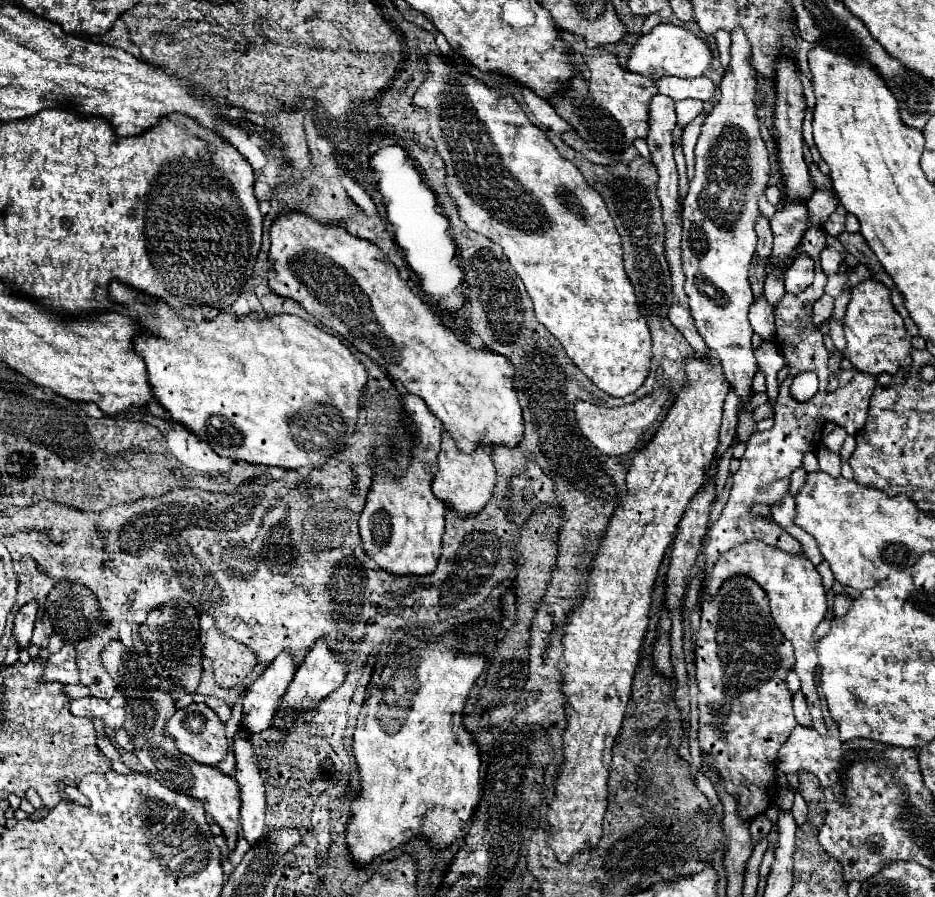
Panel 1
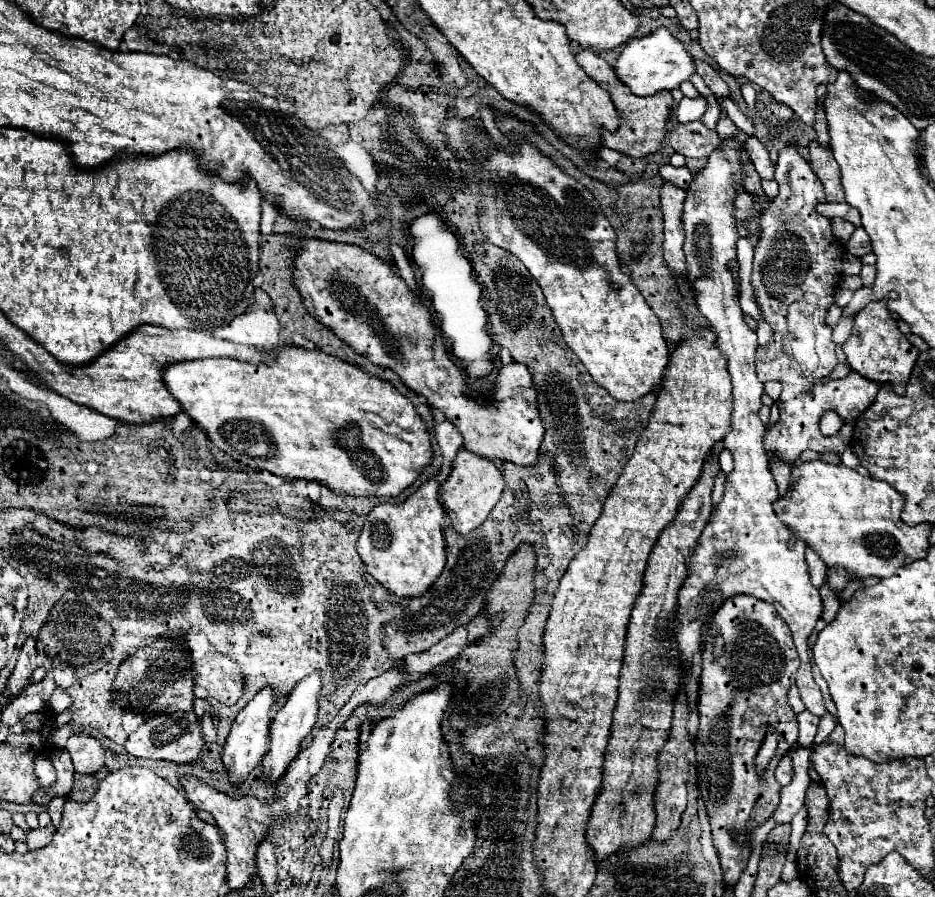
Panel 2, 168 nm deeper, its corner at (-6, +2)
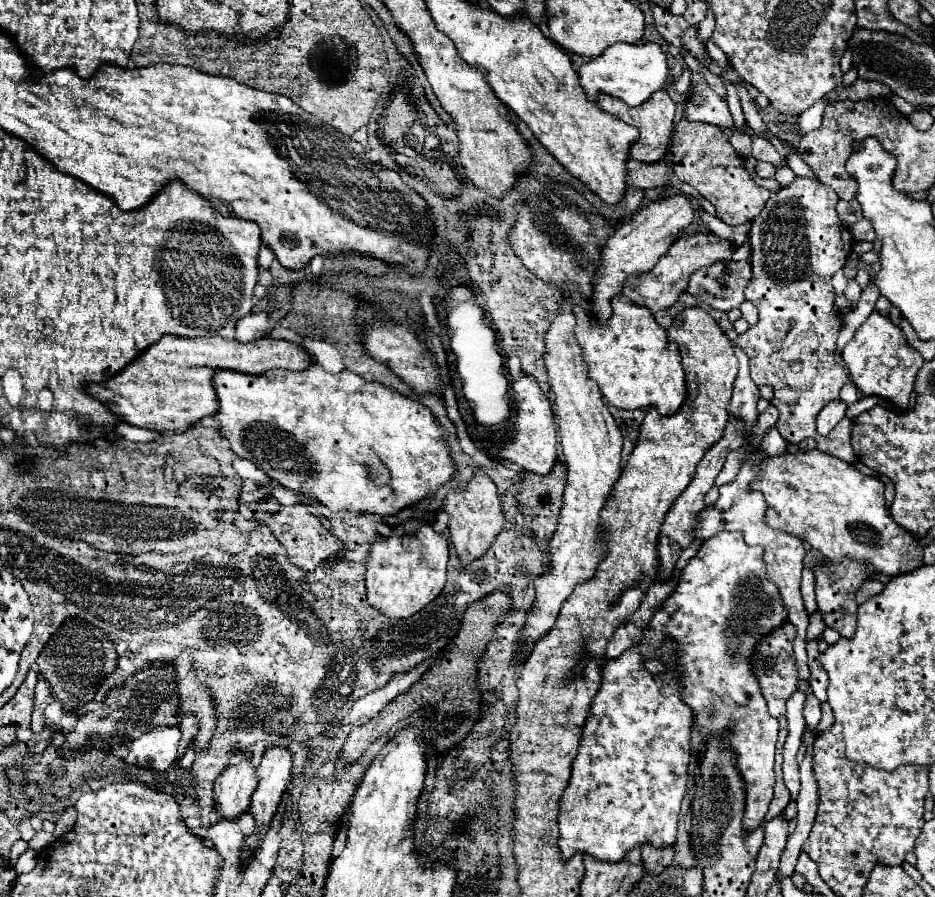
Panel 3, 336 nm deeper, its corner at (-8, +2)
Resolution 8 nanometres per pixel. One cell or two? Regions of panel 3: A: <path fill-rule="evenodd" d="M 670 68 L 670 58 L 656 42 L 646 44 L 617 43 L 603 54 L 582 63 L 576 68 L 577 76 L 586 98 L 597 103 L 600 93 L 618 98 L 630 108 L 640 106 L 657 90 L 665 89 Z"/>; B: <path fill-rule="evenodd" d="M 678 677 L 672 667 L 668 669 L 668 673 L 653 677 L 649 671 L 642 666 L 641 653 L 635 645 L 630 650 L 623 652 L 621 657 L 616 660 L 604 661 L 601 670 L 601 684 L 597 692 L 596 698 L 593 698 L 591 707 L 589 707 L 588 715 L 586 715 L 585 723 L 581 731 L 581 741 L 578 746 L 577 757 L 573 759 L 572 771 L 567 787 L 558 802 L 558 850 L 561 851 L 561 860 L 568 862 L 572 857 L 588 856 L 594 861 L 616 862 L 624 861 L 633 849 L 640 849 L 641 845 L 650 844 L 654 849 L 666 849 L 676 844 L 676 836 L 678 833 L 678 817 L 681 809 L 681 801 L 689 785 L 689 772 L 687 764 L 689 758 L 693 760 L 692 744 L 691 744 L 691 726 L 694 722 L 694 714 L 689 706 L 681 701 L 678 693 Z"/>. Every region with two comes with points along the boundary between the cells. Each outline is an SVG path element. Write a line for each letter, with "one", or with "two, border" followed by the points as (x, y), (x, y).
A: one
B: one

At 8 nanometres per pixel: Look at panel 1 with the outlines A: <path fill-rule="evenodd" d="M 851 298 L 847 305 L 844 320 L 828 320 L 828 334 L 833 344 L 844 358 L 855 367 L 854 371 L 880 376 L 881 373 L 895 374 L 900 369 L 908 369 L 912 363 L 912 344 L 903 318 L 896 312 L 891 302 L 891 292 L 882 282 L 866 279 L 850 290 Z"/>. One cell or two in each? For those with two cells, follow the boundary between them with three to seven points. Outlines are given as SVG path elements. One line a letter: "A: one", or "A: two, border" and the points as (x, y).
A: two, border (844, 320), (843, 337), (845, 345), (843, 352)

